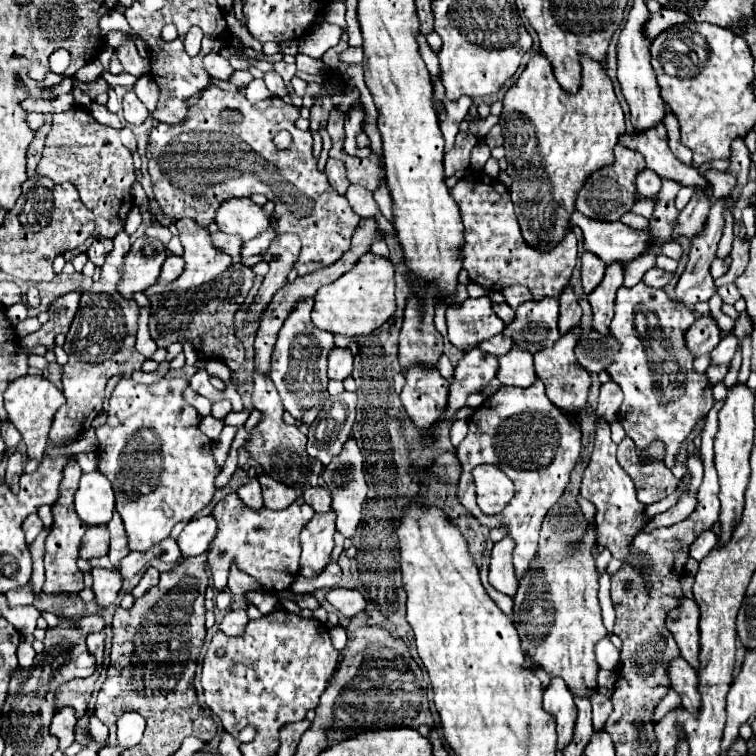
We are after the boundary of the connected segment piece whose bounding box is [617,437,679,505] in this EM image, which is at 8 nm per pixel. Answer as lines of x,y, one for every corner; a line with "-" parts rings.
625,437
619,443
617,451
619,465
627,471
627,475
635,481
637,487
637,497
645,503
651,505
655,501
661,501
673,491
673,485
679,483
679,479
671,473
671,469
653,469
651,463
643,463
637,455
635,443
631,437

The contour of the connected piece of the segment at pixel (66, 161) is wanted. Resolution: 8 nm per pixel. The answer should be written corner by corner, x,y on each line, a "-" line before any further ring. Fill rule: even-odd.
75,105
61,115
53,115
51,131
45,137
43,157
37,165
37,175
49,177
53,183
73,183
81,195
81,201
95,215
93,235
81,245
81,249
63,253
65,261
71,261
77,253
87,251
93,237
103,235
113,239
123,229
125,217
133,205
131,185
135,181
135,171
131,151
121,143
117,129
97,123
83,107

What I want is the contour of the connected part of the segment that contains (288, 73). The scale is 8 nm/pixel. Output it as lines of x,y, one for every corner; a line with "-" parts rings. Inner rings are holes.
279,61
279,63
273,63
273,67
275,67
275,71
283,77
283,81
285,81
285,85
289,85
291,83
291,77
295,75
295,65
289,65
289,63
285,63
285,61

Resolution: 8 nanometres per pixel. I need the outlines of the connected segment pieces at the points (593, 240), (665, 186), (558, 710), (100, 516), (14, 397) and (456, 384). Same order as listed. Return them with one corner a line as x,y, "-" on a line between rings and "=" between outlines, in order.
573,211
571,225
579,227
585,237
585,249
599,255
605,263
629,263
649,247
647,231
635,231
621,221
593,221
=
661,179
661,182
659,201
657,201
649,221
649,233
655,240
649,249
653,249
653,245
659,245
659,253
661,245
670,239
679,215
679,211
675,207
675,197
682,187
680,183
669,179
=
553,677
551,683
545,689
543,695
543,709
555,715
555,723
557,723
557,749
563,749
565,745
569,745
571,737
573,737
573,725
575,725
575,703
573,703
573,695
569,691
569,687
565,685
565,681
561,681
561,677
=
99,471
85,473
75,493
75,511
87,527
105,525
115,507
115,495
111,483
=
23,375
17,381
13,381
7,391
5,391
5,409
9,413
9,421
19,429
23,435
23,441
27,445
27,455
29,459
43,459
43,451
47,447
47,433
53,423
53,415
57,409
65,403
63,393
47,379
43,377
33,377
33,375
=
471,349
457,363
453,377
449,379
449,397
447,407
441,419
435,423
437,427
447,421
455,411
459,411
471,393
479,393
497,373
497,357
483,353
479,349

